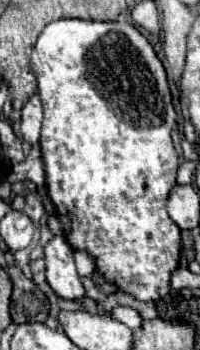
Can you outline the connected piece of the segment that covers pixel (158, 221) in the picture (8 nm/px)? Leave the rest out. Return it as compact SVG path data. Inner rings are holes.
M60 20L50 22L38 36L30 66L44 108L40 148L46 186L58 210L68 244L86 250L96 260L98 272L122 292L128 292L138 300L164 298L170 292L170 274L178 268L182 242L180 228L166 212L166 198L176 184L178 170L178 154L170 138L176 112L164 66L154 48L126 20ZM84 50L88 50L86 78L92 86L84 82Z

